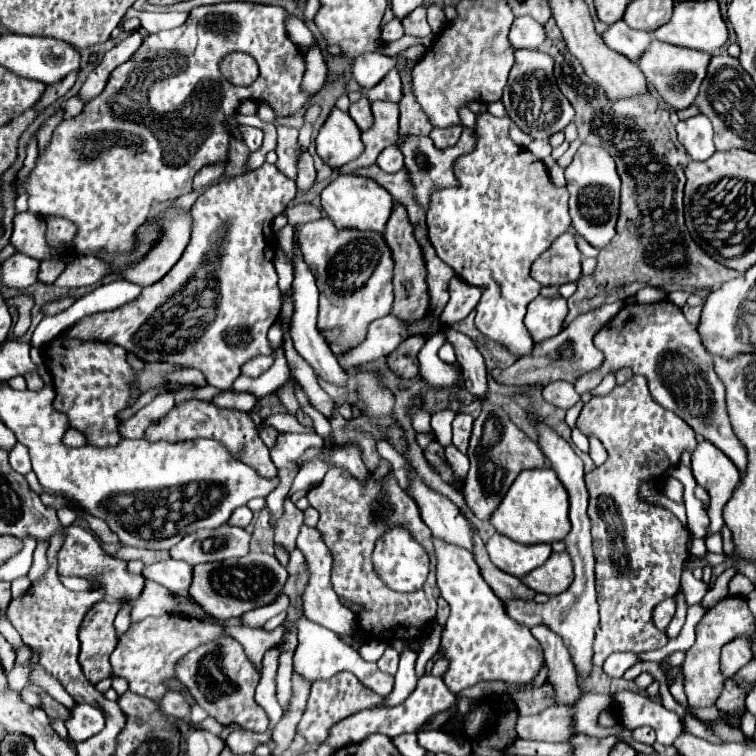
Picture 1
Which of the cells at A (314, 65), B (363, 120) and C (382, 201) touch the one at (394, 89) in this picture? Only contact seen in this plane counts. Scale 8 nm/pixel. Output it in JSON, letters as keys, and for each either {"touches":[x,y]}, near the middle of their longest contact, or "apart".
{"A":"apart","B":{"touches":[367,99]},"C":"apart"}

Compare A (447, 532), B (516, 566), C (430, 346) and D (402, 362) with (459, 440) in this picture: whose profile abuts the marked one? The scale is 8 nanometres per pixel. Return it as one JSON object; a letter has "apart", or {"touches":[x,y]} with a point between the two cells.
{"A":"apart","B":"apart","C":"apart","D":"apart"}

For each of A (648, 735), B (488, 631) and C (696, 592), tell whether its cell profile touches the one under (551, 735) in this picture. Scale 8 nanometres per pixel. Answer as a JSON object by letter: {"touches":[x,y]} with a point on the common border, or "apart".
{"A":{"touches":[638,740]},"B":{"touches":[538,713]},"C":"apart"}

